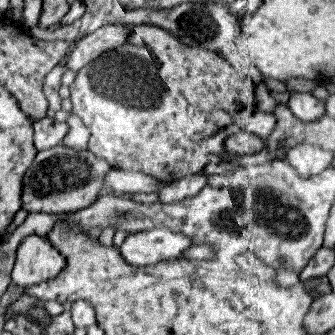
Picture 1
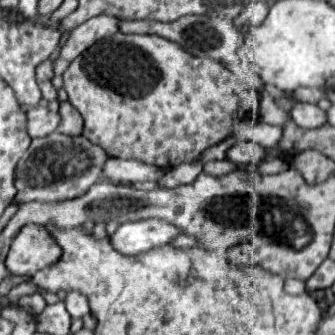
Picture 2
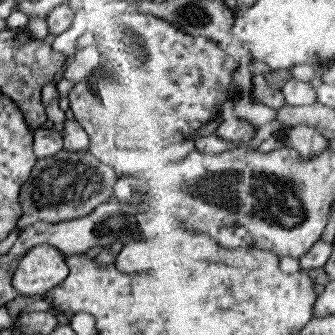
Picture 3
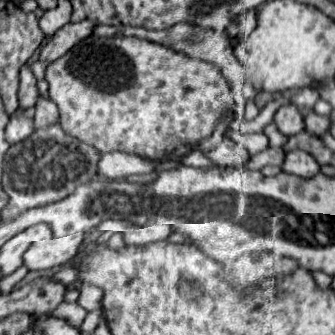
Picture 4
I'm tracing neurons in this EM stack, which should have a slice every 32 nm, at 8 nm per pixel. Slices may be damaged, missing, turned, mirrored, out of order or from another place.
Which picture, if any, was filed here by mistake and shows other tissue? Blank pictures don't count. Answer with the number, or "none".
none

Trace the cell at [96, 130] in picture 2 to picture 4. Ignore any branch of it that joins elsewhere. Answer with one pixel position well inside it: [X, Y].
[123, 94]

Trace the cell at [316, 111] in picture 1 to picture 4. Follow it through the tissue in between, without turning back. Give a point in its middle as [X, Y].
[288, 120]

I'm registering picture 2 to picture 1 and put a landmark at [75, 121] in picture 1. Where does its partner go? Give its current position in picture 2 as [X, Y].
[70, 111]

